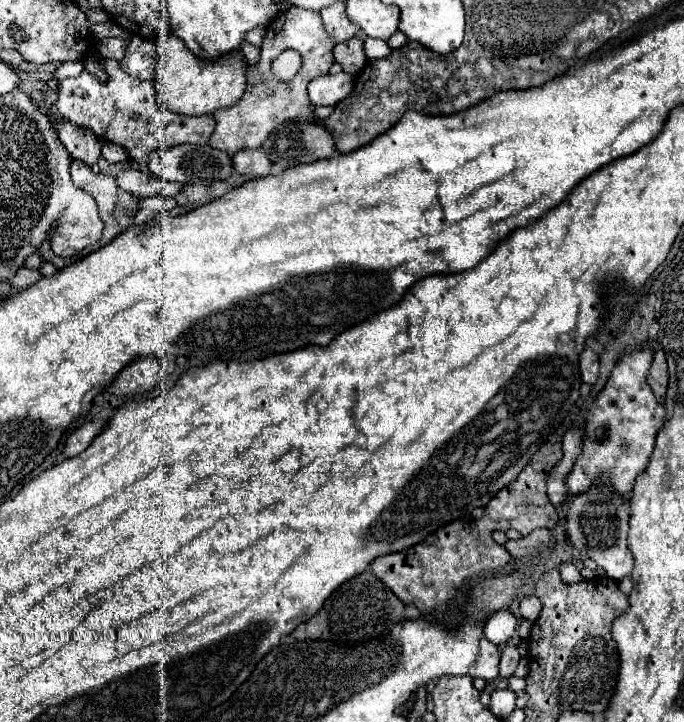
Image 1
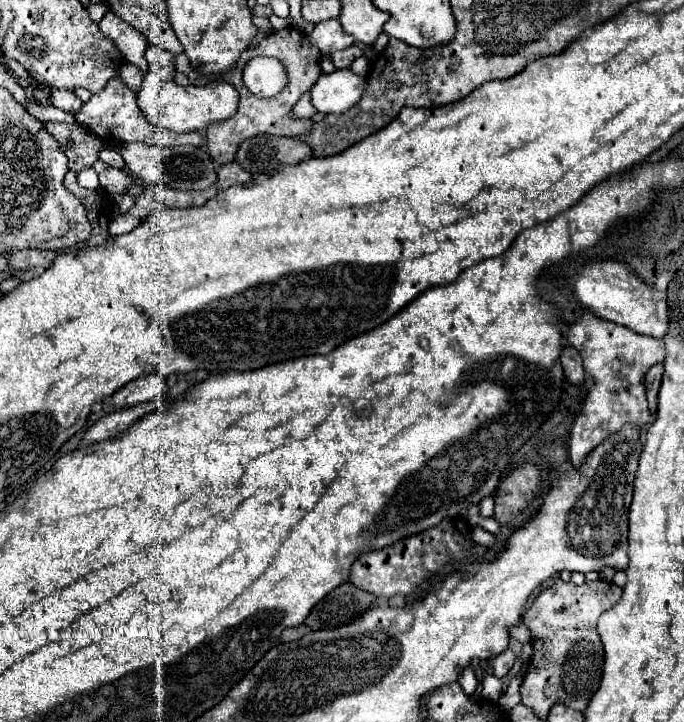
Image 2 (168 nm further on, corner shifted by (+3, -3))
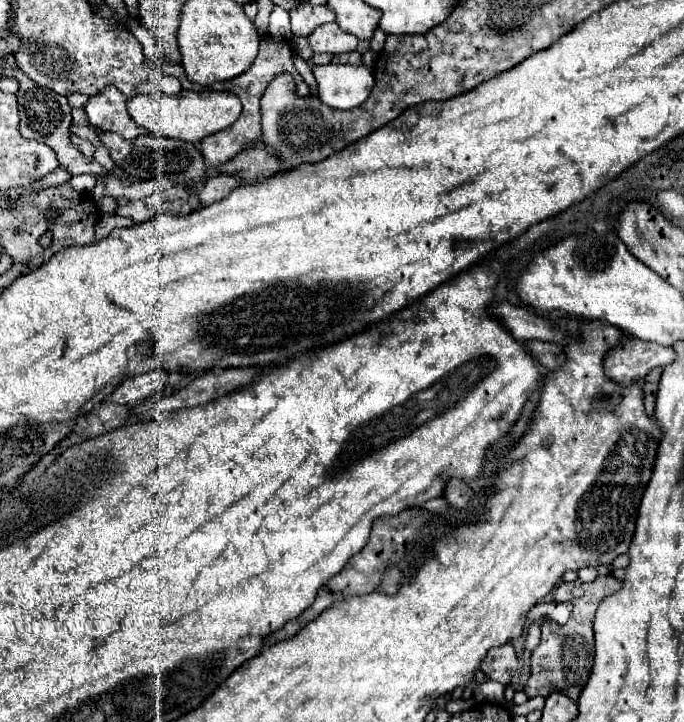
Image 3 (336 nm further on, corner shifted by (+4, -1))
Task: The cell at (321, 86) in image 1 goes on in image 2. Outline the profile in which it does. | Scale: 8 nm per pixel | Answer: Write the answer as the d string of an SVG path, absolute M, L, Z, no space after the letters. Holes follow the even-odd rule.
M339 69L339 71L331 73L331 75L323 73L319 77L319 81L311 89L311 103L321 113L343 113L343 111L347 111L349 107L353 107L361 99L363 87L365 87L365 77L355 75L351 69Z

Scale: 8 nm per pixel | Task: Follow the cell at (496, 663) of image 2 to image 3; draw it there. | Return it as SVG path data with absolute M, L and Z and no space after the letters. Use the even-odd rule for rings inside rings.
M512 643L490 649L480 665L480 671L490 681L498 681L502 685L508 685L514 679L514 675L518 673L518 659L516 659Z

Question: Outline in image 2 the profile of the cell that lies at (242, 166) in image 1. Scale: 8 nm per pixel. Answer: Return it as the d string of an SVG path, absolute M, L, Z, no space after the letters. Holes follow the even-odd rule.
M235 161L221 165L217 175L219 175L217 185L221 189L229 189L231 185L239 185L239 183L249 183L251 181L251 173L243 171L243 167L239 167L239 163L235 163Z

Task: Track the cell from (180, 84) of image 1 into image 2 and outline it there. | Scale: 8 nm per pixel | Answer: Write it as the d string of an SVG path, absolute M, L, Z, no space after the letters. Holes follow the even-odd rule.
M149 45L145 51L145 59L149 63L149 71L137 93L139 95L137 103L143 115L147 117L147 121L151 121L155 127L171 129L175 133L189 133L189 131L205 129L211 121L221 121L221 119L229 119L231 115L235 115L237 105L239 105L239 93L231 83L211 81L203 87L197 87L197 85L181 87L173 79L175 77L175 55L173 53Z

